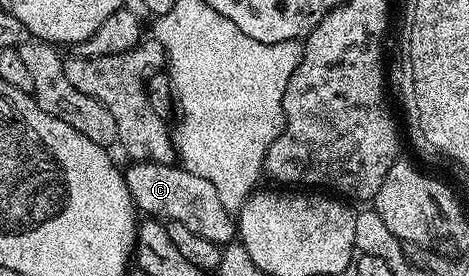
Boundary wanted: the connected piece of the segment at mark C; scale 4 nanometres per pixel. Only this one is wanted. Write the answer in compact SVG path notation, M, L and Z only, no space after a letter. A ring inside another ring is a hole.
M132 162L130 166L125 171L127 188L136 208L144 216L186 225L192 233L197 233L197 237L205 237L210 243L226 245L236 238L237 223L232 212L221 205L217 189L213 189L205 177L197 177L197 173L189 173L175 163Z

